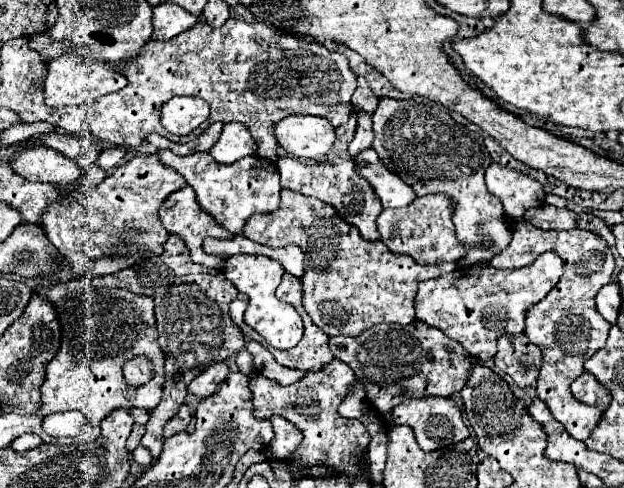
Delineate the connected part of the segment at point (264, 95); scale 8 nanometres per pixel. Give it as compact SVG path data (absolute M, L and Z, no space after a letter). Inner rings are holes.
M199 18L192 28L167 42L151 40L147 46L147 54L139 54L137 58L133 58L133 62L129 62L129 66L121 66L121 72L129 80L127 86L115 94L101 96L97 102L93 102L93 106L87 108L91 132L99 142L137 148L149 134L157 133L175 143L184 143L194 140L213 122L241 122L249 128L257 144L255 156L265 158L273 164L277 164L279 158L275 138L275 124L279 118L293 114L313 114L327 118L337 128L345 124L351 116L351 96L355 90L355 74L349 70L347 58L343 54L331 52L319 42L283 34L265 22L249 24L237 18L229 18L221 28L211 28L203 22L203 18ZM171 96L195 96L207 100L211 108L209 118L186 137L168 133L160 123L160 108Z

